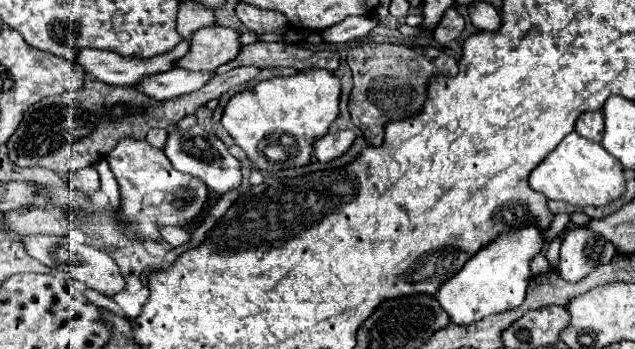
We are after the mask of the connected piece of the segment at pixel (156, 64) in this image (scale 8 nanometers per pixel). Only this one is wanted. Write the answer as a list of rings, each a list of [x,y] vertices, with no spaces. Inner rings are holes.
[[[179,42],[171,52],[137,60],[137,58],[123,58],[109,50],[95,50],[95,48],[81,48],[77,52],[77,64],[97,80],[115,86],[135,86],[143,76],[167,72],[173,68],[173,62],[183,58],[189,52],[189,42]]]

